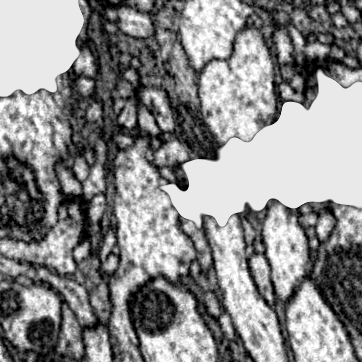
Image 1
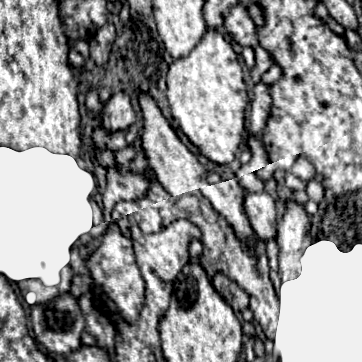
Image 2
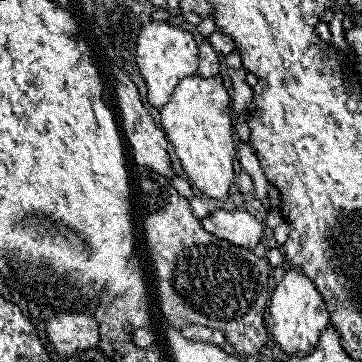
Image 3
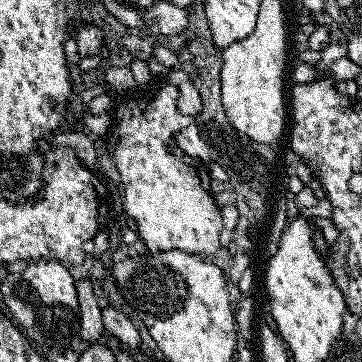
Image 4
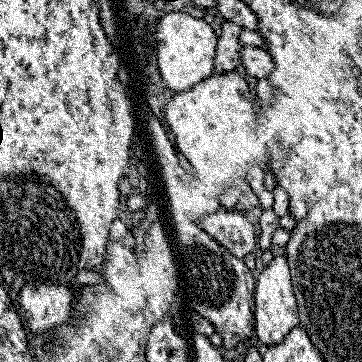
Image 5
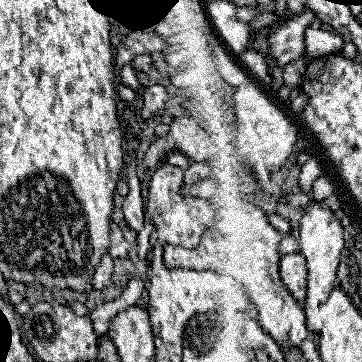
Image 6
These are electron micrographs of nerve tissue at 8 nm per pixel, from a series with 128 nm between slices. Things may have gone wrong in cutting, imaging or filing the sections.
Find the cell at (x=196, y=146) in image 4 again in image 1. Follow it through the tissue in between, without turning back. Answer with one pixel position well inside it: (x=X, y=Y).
(x=173, y=155)

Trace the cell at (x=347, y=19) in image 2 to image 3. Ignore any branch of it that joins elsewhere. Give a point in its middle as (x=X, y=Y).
(x=361, y=43)

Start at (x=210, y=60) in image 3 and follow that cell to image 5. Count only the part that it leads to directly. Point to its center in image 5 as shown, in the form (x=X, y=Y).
(x=228, y=53)

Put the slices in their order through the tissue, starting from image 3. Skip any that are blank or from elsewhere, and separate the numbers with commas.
3, 5, 2, 6, 1, 4

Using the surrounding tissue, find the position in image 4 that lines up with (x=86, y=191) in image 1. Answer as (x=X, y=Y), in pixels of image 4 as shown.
(x=95, y=180)

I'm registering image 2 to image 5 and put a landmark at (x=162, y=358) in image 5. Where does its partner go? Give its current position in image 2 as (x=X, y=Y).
(x=169, y=348)

